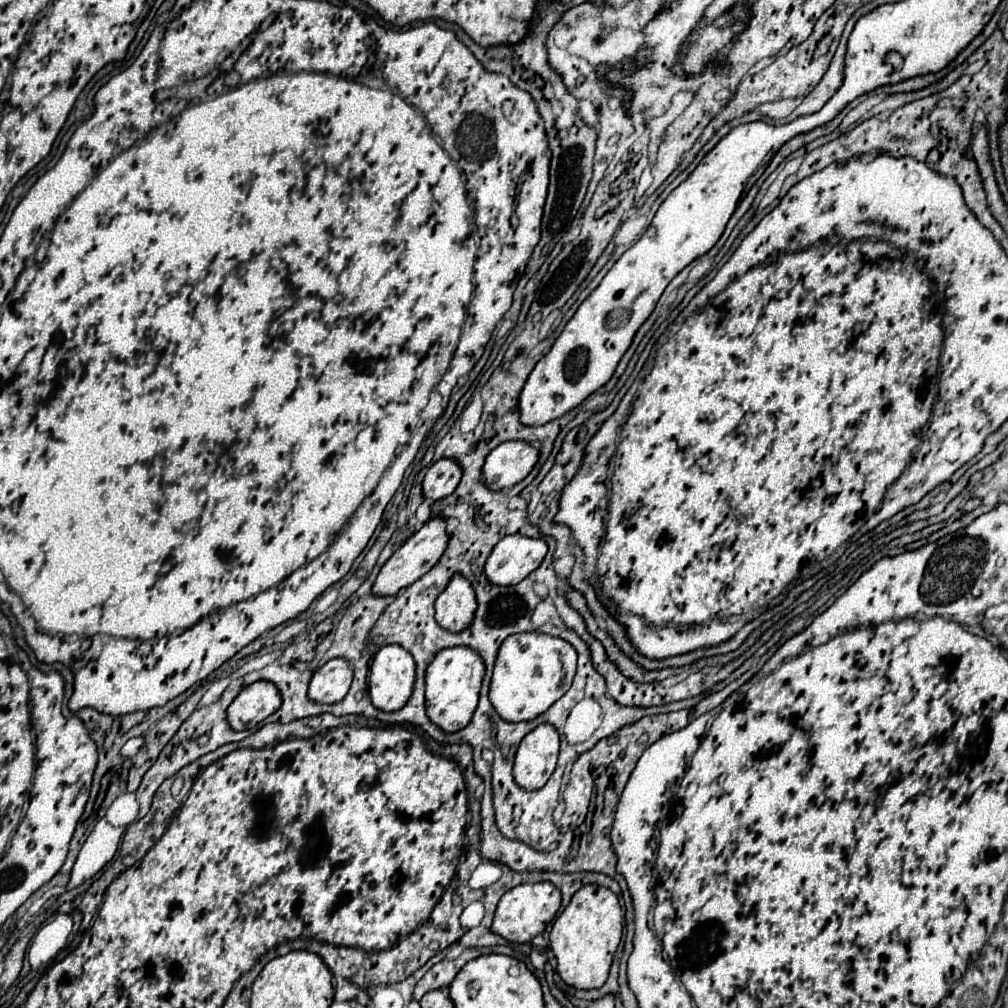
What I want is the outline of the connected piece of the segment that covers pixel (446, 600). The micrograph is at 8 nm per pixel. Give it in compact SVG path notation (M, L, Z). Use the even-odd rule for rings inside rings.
M454 574L436 598L436 622L450 632L460 632L472 624L474 612L476 594L472 584L462 574Z

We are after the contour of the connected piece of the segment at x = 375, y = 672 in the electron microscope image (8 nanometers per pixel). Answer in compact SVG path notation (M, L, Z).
M398 644L382 646L368 666L368 692L380 710L400 710L414 688L416 666L408 650Z

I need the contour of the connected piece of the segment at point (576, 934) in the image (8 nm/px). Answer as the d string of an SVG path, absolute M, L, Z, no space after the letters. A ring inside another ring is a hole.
M582 886L556 918L550 932L550 948L558 960L560 978L574 988L600 988L608 978L614 952L622 940L622 928L624 916L618 896L604 886Z

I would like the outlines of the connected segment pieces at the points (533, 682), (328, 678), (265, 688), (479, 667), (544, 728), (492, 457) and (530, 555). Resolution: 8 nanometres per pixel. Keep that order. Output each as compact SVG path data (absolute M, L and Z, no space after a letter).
M542 632L514 634L508 636L498 650L490 682L490 702L508 722L534 720L568 692L574 674L576 650L566 640Z
M344 658L328 660L312 674L308 698L318 704L340 702L348 694L350 682L352 682L352 668Z
M260 680L246 686L228 706L226 720L232 730L248 730L274 714L282 704L280 692L272 682Z
M444 648L436 652L426 668L426 712L428 718L444 732L456 732L464 728L476 710L478 692L484 678L484 662L472 648Z
M542 722L528 732L514 758L514 780L526 790L542 788L554 772L560 738L552 724Z
M522 440L502 442L496 446L482 466L484 484L494 490L508 490L524 480L538 460L538 450Z
M522 534L504 536L488 556L484 574L492 584L514 586L540 566L546 552L548 546L540 538L528 538Z

